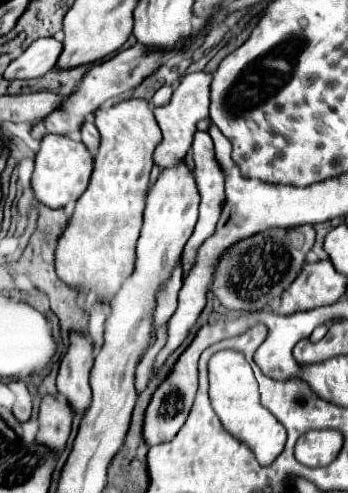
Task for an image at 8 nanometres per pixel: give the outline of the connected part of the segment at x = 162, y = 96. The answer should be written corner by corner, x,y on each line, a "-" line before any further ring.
162,86
153,96
151,103
155,107
164,106
169,103
173,89
170,86

